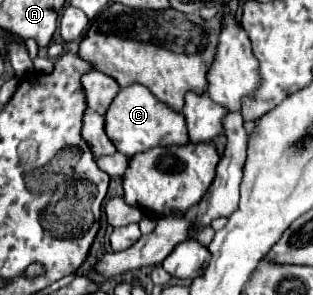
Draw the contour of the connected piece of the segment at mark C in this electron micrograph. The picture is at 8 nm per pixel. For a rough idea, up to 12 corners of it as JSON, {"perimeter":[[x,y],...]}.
{"perimeter":[[142,85],[122,89],[104,119],[126,157],[190,141],[184,115]]}

